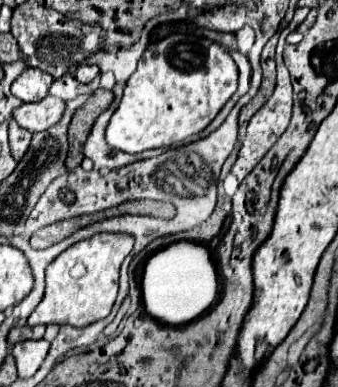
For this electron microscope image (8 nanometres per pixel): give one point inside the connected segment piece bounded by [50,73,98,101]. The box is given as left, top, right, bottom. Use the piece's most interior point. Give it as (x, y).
(67, 87)

